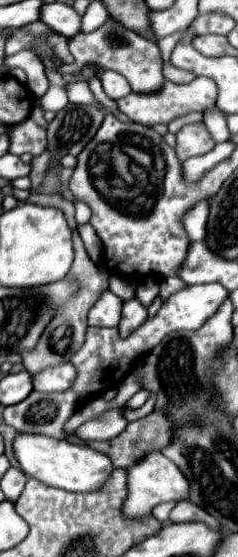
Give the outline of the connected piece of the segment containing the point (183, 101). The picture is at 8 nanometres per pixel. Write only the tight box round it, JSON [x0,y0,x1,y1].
[117,77,217,126]

